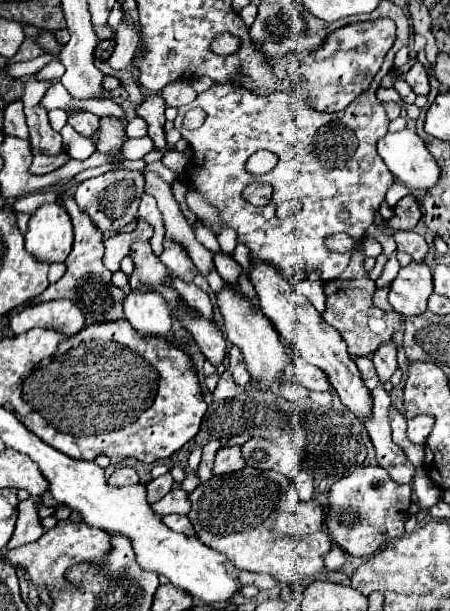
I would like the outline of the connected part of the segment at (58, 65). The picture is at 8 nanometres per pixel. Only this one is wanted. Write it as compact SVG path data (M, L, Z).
M54 58L50 64L46 64L46 66L38 72L38 78L44 78L44 80L52 78L52 80L58 80L62 74L64 74L64 66L62 66L62 62L60 62L58 58Z

